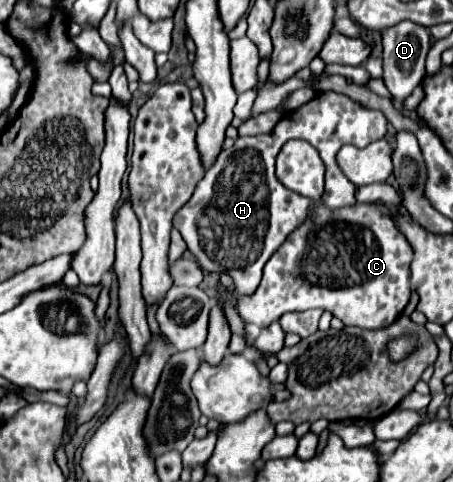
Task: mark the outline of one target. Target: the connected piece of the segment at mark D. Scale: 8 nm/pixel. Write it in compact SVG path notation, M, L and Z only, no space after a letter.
M401 21L383 31L383 81L393 101L405 101L425 77L425 57L431 47L431 35L425 27L411 21Z

